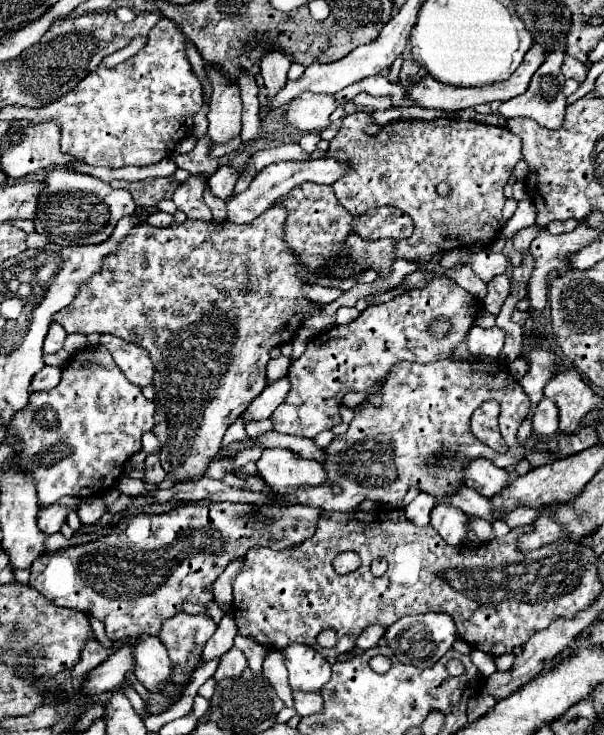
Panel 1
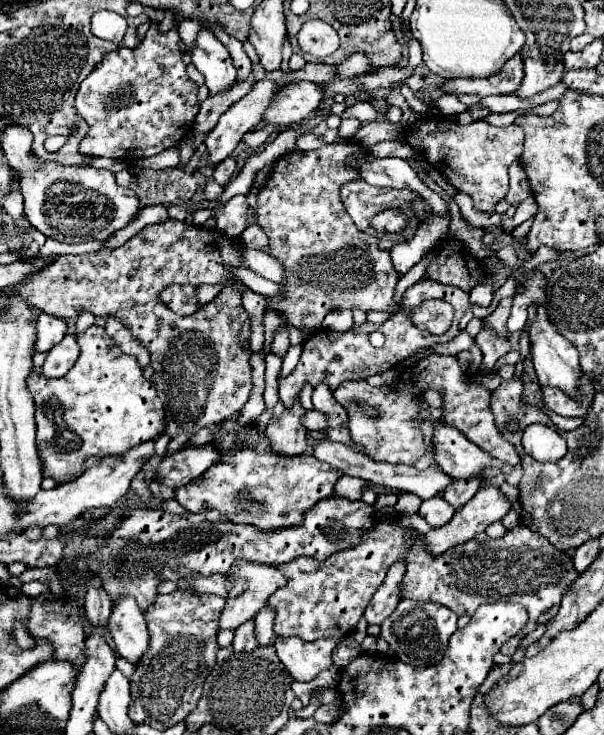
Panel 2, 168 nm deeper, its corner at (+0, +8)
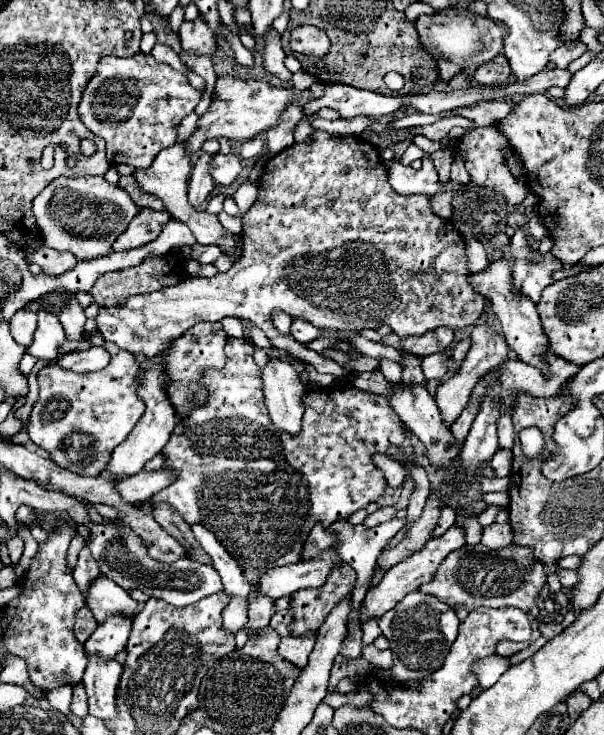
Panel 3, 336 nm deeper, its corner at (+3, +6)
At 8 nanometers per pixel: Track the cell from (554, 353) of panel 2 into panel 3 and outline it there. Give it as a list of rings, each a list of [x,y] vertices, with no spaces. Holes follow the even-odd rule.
[[[498,260],[498,262],[492,262],[484,272],[472,274],[470,282],[472,282],[474,290],[482,292],[490,300],[490,304],[494,306],[494,312],[500,318],[500,324],[502,324],[502,334],[506,336],[508,346],[518,354],[518,360],[538,368],[544,376],[550,376],[548,360],[546,360],[546,354],[550,354],[550,346],[548,346],[546,334],[542,332],[542,322],[540,322],[540,316],[538,316],[536,304],[526,300],[524,296],[520,296],[520,294],[516,296],[512,292],[512,276],[510,274],[512,274],[512,270],[510,270],[508,262]]]

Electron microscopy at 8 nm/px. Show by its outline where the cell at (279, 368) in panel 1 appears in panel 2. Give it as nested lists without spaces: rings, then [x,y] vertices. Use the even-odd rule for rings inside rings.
[[[285,324],[285,326],[281,326],[281,328],[275,330],[275,340],[273,340],[271,352],[273,352],[273,354],[279,354],[279,356],[285,356],[289,346],[291,346],[291,344],[289,344],[289,328],[287,328],[287,324]]]

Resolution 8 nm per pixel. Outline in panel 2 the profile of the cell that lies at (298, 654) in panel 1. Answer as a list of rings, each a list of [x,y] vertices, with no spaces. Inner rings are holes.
[[[279,636],[275,642],[277,656],[289,670],[289,674],[299,682],[309,682],[319,672],[329,668],[331,652],[339,644],[337,638],[321,638],[313,642],[305,642],[301,638],[283,638]]]

